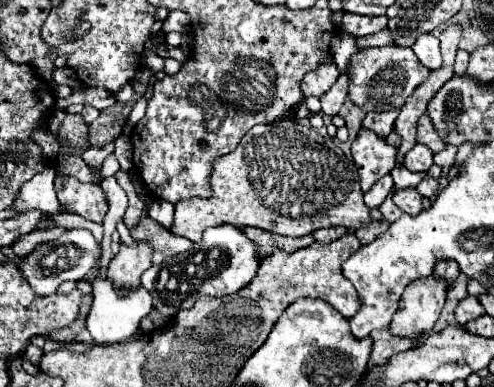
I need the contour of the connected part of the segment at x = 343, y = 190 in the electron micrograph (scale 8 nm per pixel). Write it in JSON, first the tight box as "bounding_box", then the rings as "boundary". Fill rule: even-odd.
{"bounding_box":[171,120,371,242],"boundary":[[[275,120],[271,124],[255,126],[243,136],[239,146],[213,160],[213,174],[211,174],[211,198],[189,198],[179,200],[175,204],[175,218],[171,232],[191,242],[201,240],[205,228],[221,226],[221,224],[235,224],[235,226],[257,226],[269,232],[277,232],[283,236],[305,236],[319,228],[329,226],[345,226],[351,232],[369,226],[371,210],[363,202],[363,192],[359,188],[359,174],[357,166],[345,158],[343,150],[333,142],[333,138],[325,138],[317,134],[313,128],[303,126],[295,120]]]}

